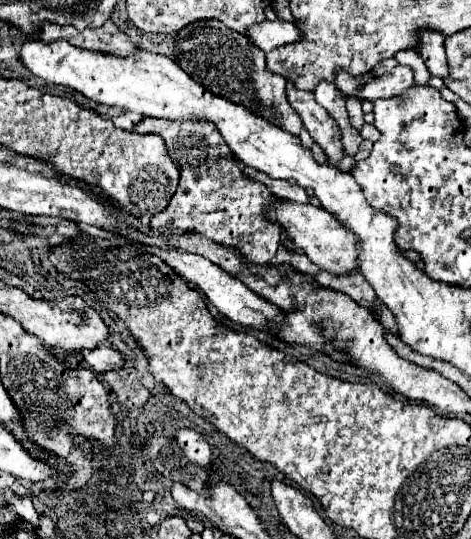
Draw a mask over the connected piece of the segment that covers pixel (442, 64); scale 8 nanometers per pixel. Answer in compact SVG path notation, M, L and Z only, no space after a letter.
M420 31L418 53L422 55L428 71L434 77L446 79L450 75L446 53L444 53L444 35L442 33L438 33L438 31Z

